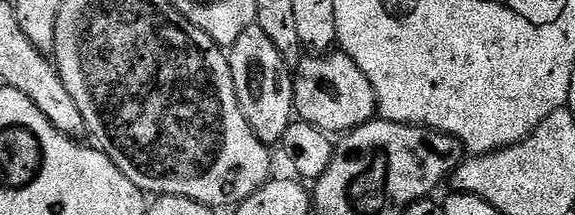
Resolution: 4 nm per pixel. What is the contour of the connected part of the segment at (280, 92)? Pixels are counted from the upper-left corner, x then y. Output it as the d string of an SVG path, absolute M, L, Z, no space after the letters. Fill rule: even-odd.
M256 24L246 29L240 36L240 40L236 40L236 44L229 47L228 57L232 68L232 80L236 88L236 100L244 112L252 132L261 142L267 144L281 143L284 132L288 132L291 121L296 114L294 108L294 80L291 67L287 66L280 56L280 52L276 52L276 44L272 44L272 40L268 40L268 36L264 36L264 32Z

